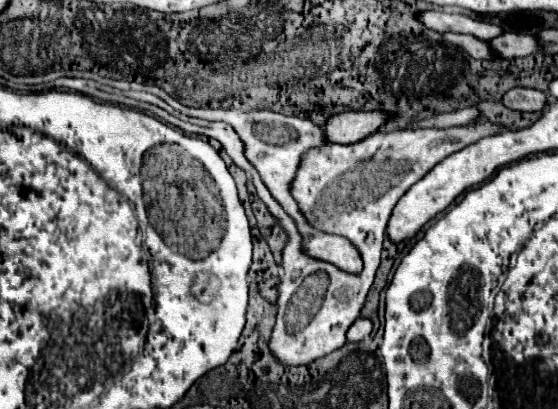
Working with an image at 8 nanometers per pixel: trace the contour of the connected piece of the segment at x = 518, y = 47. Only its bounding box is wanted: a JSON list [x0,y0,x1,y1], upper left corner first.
[490,32,542,58]

